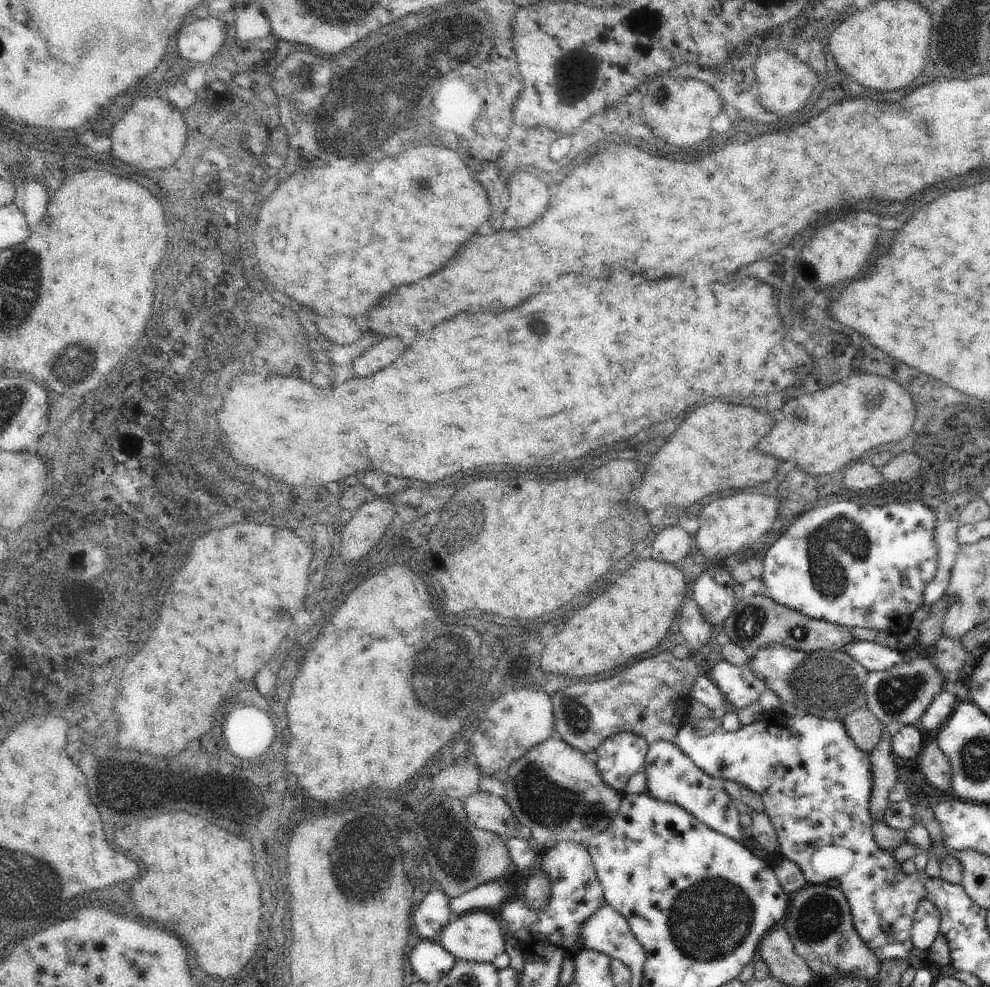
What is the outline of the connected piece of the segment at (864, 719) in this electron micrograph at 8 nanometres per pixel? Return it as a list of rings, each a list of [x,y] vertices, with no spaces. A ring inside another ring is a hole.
[[[867,706],[857,708],[853,714],[849,714],[843,720],[843,724],[847,728],[847,734],[855,742],[855,746],[867,754],[871,754],[871,750],[879,744],[883,728],[885,728]]]

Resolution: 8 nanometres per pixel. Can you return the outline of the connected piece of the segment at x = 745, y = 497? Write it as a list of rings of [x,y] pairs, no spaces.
[[[735,492],[733,496],[719,498],[701,508],[699,514],[695,516],[699,520],[699,530],[693,536],[693,546],[699,548],[705,560],[715,564],[729,558],[731,554],[743,554],[757,542],[757,538],[765,536],[771,530],[771,524],[777,516],[777,508],[779,508],[777,498],[767,492],[763,494]]]

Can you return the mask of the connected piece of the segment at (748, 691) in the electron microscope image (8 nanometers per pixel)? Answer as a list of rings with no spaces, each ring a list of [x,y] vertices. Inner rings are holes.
[[[731,662],[715,664],[709,676],[725,696],[725,704],[731,710],[747,708],[749,704],[757,702],[759,696],[767,690],[767,684],[759,680],[749,668],[735,666]]]

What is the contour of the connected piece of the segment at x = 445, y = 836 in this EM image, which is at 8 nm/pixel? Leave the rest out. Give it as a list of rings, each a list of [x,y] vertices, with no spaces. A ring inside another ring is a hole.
[[[437,798],[429,804],[429,814],[425,816],[425,856],[431,868],[431,878],[435,878],[439,890],[443,890],[449,900],[463,896],[465,892],[487,884],[507,880],[513,872],[513,862],[505,846],[505,838],[475,828],[467,816],[463,802],[451,798]]]

